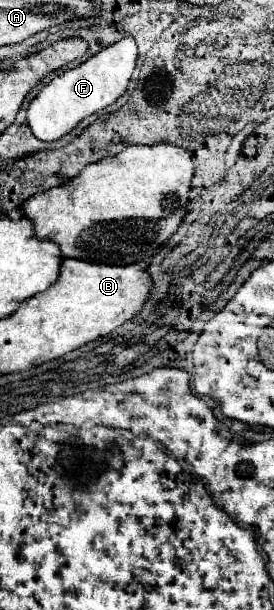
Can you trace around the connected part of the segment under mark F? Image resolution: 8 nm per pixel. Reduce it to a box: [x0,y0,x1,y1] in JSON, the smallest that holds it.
[27,37,137,143]

